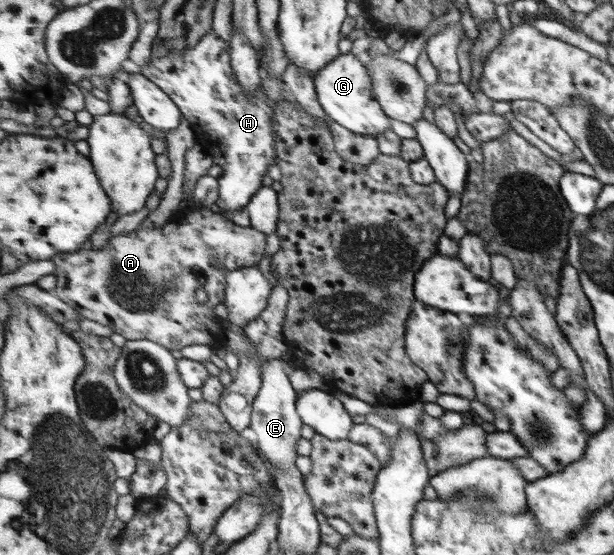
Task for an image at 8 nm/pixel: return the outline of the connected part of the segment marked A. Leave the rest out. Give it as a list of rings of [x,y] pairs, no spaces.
[[[202,207],[199,211],[194,211],[194,213],[190,212],[178,215],[164,227],[146,229],[139,226],[123,237],[118,236],[116,239],[110,239],[107,245],[101,247],[99,250],[81,249],[79,252],[61,253],[53,257],[52,261],[57,267],[57,272],[55,273],[57,277],[57,287],[54,289],[54,293],[58,295],[58,298],[61,298],[64,302],[78,310],[86,319],[106,325],[114,332],[123,335],[130,341],[140,339],[154,340],[154,343],[159,343],[169,350],[179,350],[194,344],[219,346],[222,345],[226,339],[226,335],[224,334],[226,324],[223,320],[216,317],[214,307],[218,304],[225,304],[227,299],[226,275],[240,268],[256,267],[256,265],[264,259],[267,253],[267,247],[267,235],[260,232],[258,229],[254,229],[254,227],[251,226],[240,227],[240,225],[228,221],[216,208],[210,209]]]

